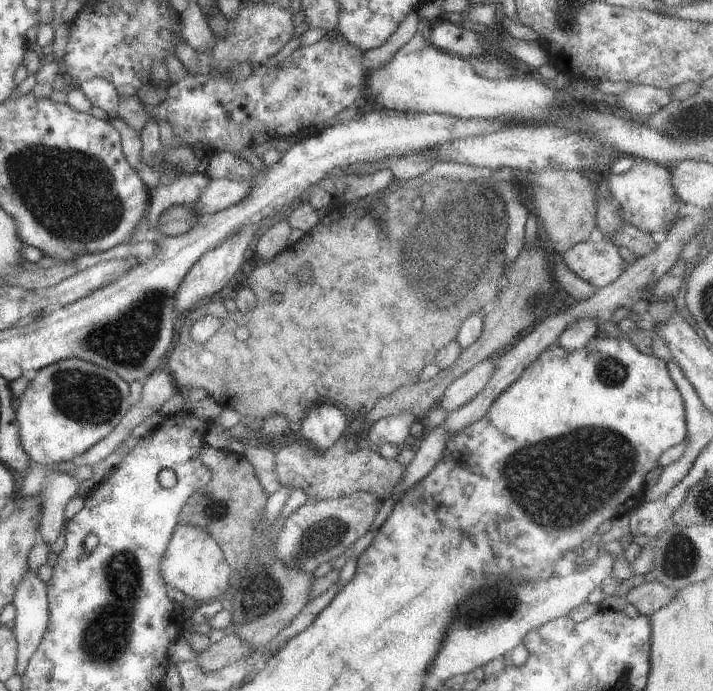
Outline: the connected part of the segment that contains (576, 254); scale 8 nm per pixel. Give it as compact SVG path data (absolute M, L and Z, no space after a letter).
M598 236L572 245L559 258L575 276L597 289L617 280L625 270L617 245Z

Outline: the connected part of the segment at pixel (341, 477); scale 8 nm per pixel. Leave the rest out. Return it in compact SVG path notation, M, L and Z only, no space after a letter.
M286 435L285 438L275 441L273 462L273 472L280 487L303 491L307 495L306 502L331 500L361 491L384 498L405 472L405 467L395 459L386 460L369 448L347 450L344 446L344 437L339 437L325 452L315 452L309 450L305 444L299 444L292 436Z

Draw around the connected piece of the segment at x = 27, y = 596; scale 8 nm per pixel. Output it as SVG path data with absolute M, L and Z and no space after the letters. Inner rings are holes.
M27 569L13 593L11 604L15 608L15 617L10 628L17 642L14 674L23 672L47 630L49 606L45 588L46 584L37 578L37 574Z

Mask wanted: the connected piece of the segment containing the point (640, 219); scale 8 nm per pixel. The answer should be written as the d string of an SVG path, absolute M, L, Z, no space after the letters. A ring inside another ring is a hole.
M635 160L633 166L621 174L610 174L602 178L605 188L609 190L609 196L618 204L622 212L622 222L629 226L651 233L662 232L667 234L673 226L673 220L681 218L678 210L683 202L673 194L671 182L669 182L668 166L657 164L649 160Z

